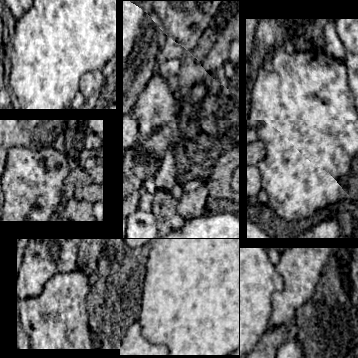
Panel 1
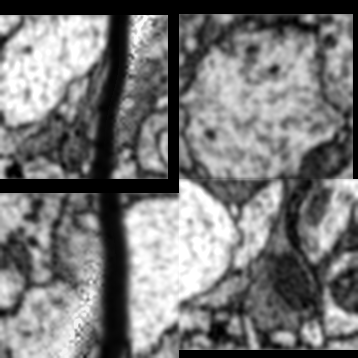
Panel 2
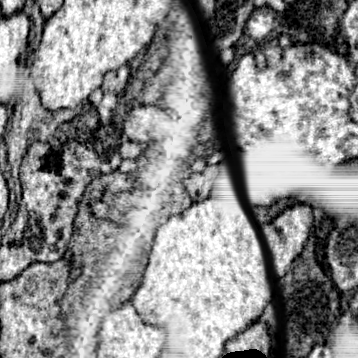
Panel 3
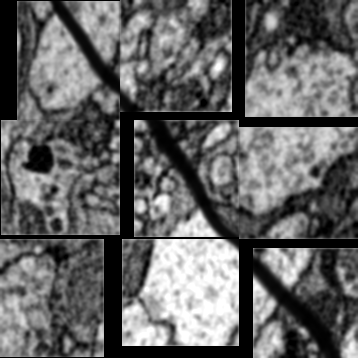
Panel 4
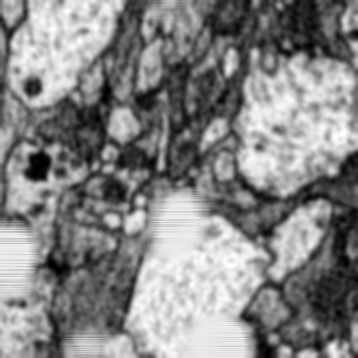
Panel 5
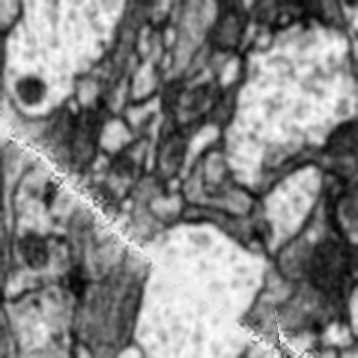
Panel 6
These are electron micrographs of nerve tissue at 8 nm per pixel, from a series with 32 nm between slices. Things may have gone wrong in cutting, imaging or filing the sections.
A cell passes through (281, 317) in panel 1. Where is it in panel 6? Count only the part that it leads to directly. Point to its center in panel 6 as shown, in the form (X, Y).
(288, 206)

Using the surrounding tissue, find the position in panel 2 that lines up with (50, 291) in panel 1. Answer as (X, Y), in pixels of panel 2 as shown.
(28, 308)

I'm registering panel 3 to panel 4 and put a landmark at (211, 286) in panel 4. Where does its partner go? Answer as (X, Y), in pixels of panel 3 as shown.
(209, 297)

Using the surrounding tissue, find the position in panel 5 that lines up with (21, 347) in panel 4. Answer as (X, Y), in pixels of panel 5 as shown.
(20, 357)

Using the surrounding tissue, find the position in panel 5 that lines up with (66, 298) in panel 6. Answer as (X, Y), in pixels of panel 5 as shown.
(46, 280)

